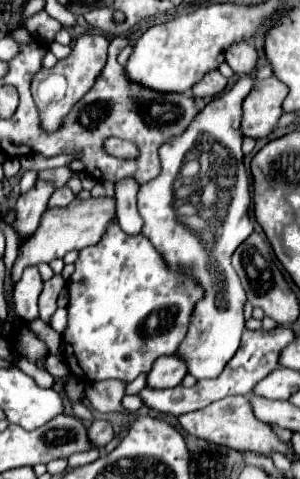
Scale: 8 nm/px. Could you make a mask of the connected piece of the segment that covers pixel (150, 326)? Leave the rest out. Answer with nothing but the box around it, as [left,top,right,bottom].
[63,220,203,382]

